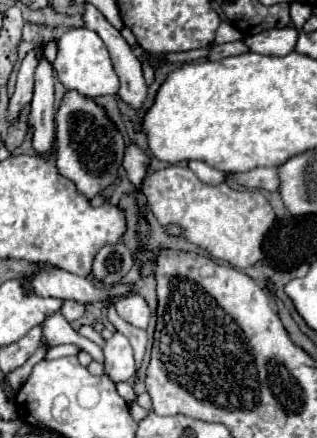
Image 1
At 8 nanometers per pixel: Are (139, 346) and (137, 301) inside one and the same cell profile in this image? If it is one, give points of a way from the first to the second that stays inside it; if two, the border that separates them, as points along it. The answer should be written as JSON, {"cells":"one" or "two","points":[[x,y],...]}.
{"cells":"two","points":[[114,307],[116,309],[116,312],[118,313],[118,316],[120,316],[122,320],[125,320],[128,324],[131,324],[136,328],[146,329]]}

